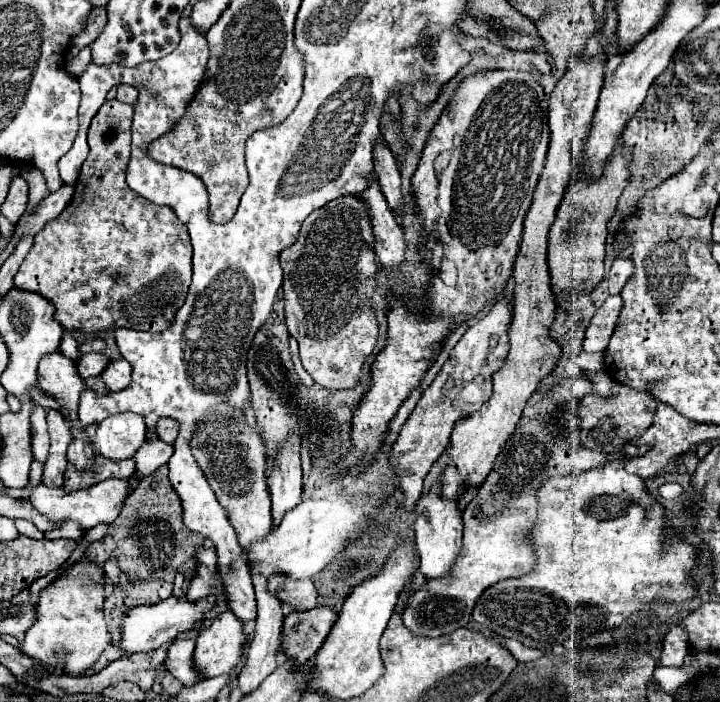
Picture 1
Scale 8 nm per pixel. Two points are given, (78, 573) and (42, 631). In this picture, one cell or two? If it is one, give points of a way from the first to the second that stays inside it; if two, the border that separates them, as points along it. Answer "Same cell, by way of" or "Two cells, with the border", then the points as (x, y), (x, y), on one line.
Same cell, by way of (62, 602)

